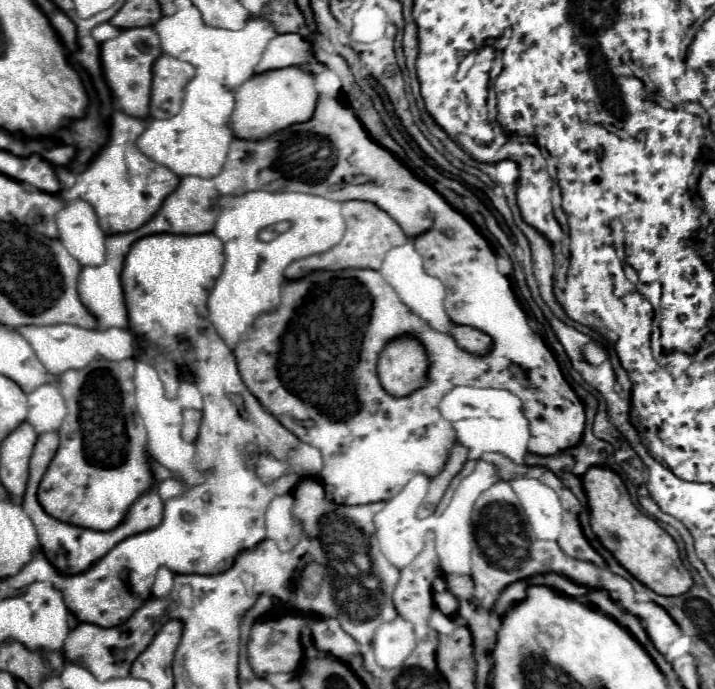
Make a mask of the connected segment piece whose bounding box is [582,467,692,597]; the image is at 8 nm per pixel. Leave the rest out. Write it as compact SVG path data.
M590 467L582 475L582 485L590 505L592 531L614 559L654 593L664 597L684 595L692 587L692 577L678 557L676 541L652 517L636 509L620 475L604 467Z

